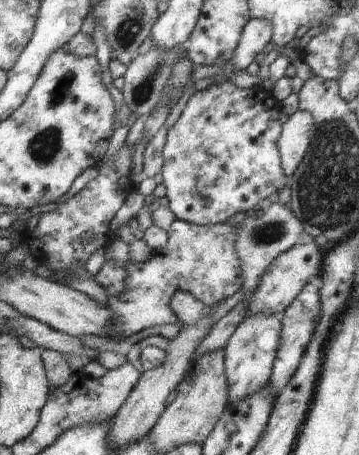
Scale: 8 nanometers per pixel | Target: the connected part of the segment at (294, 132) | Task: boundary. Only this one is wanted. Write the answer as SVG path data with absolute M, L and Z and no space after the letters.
M299 109L283 125L278 147L284 173L293 176L309 152L316 128L309 113Z

